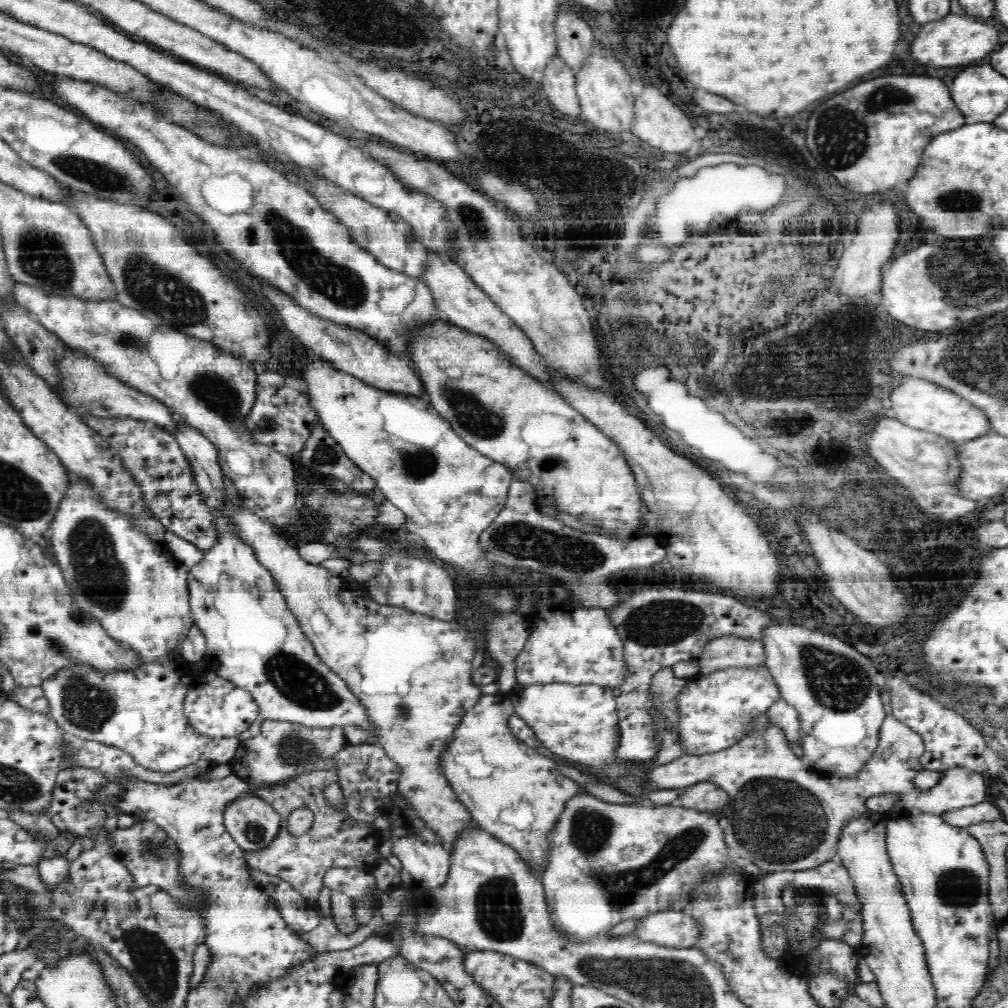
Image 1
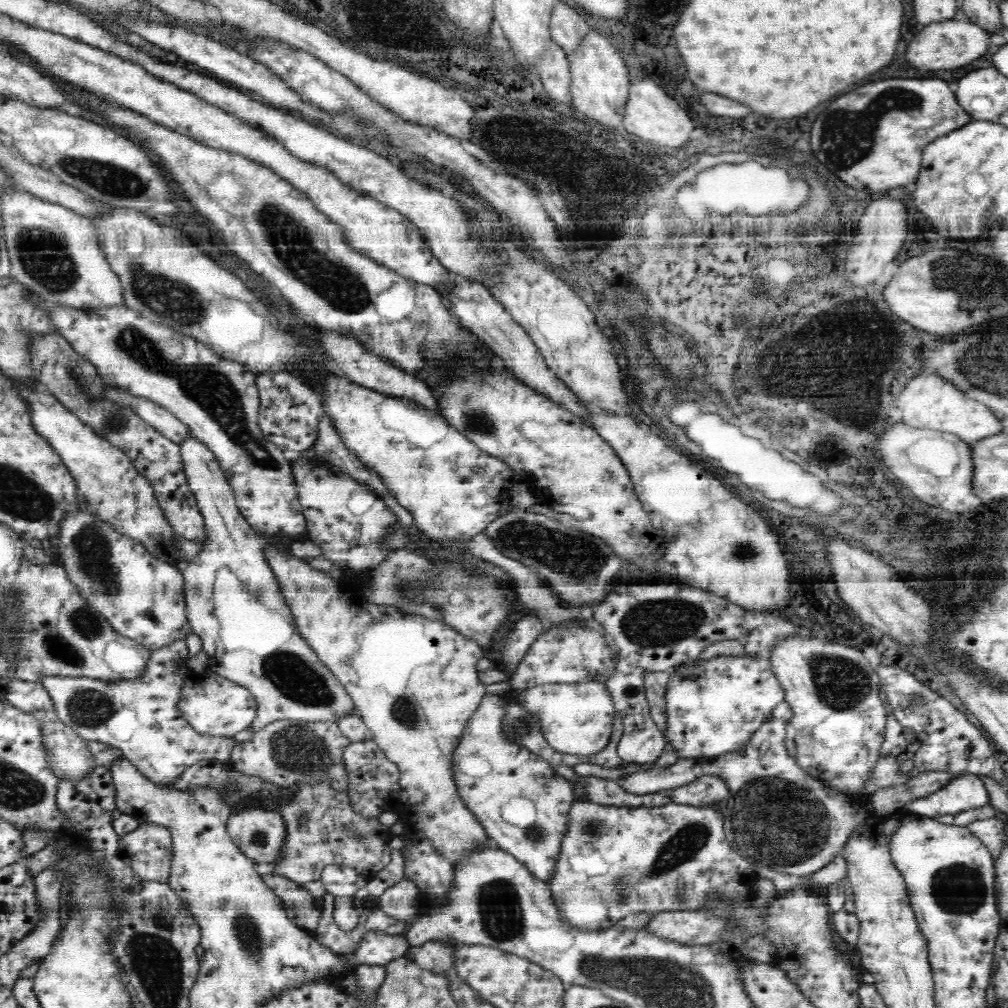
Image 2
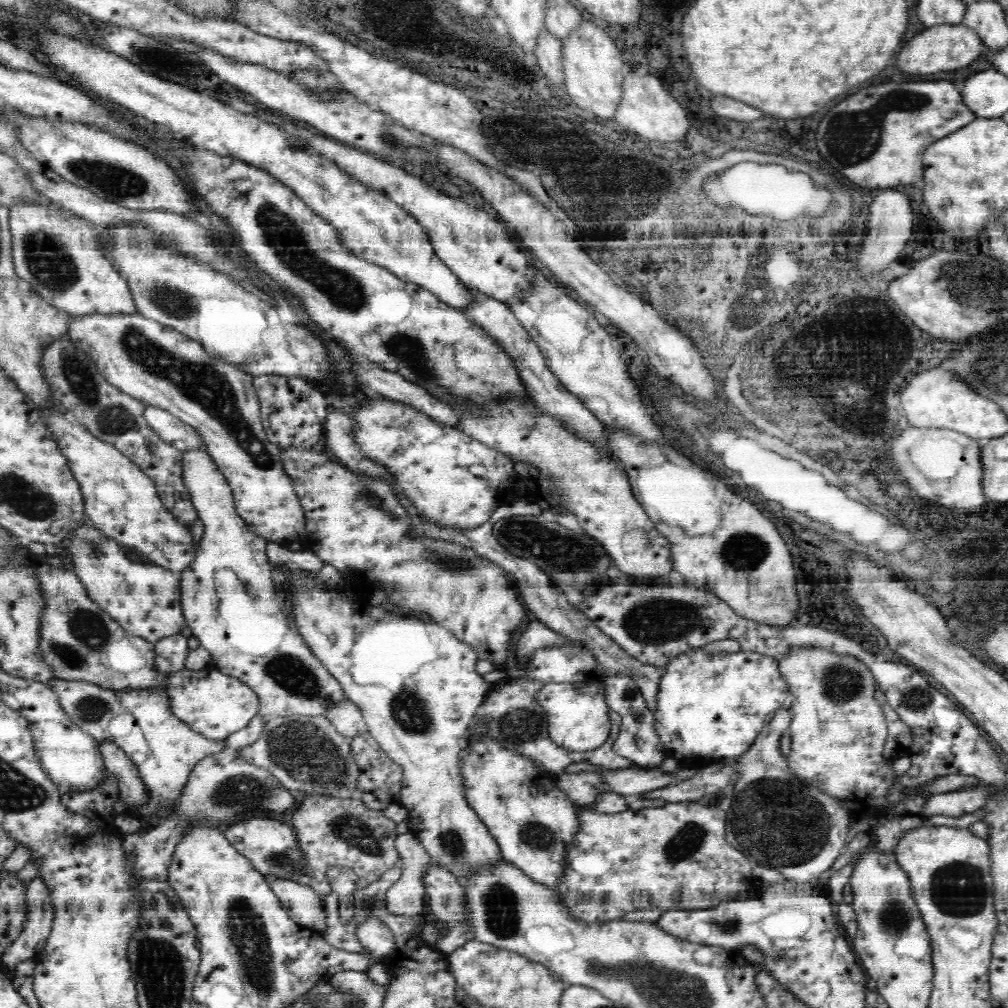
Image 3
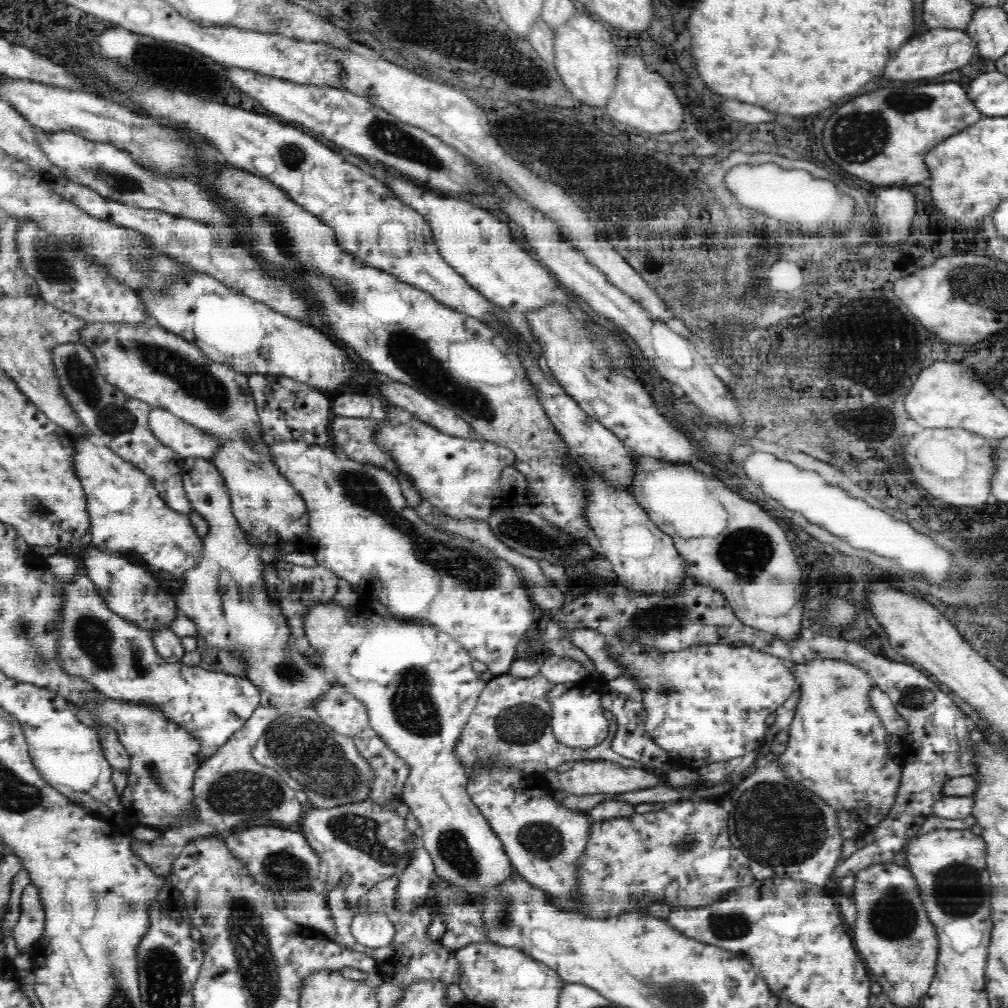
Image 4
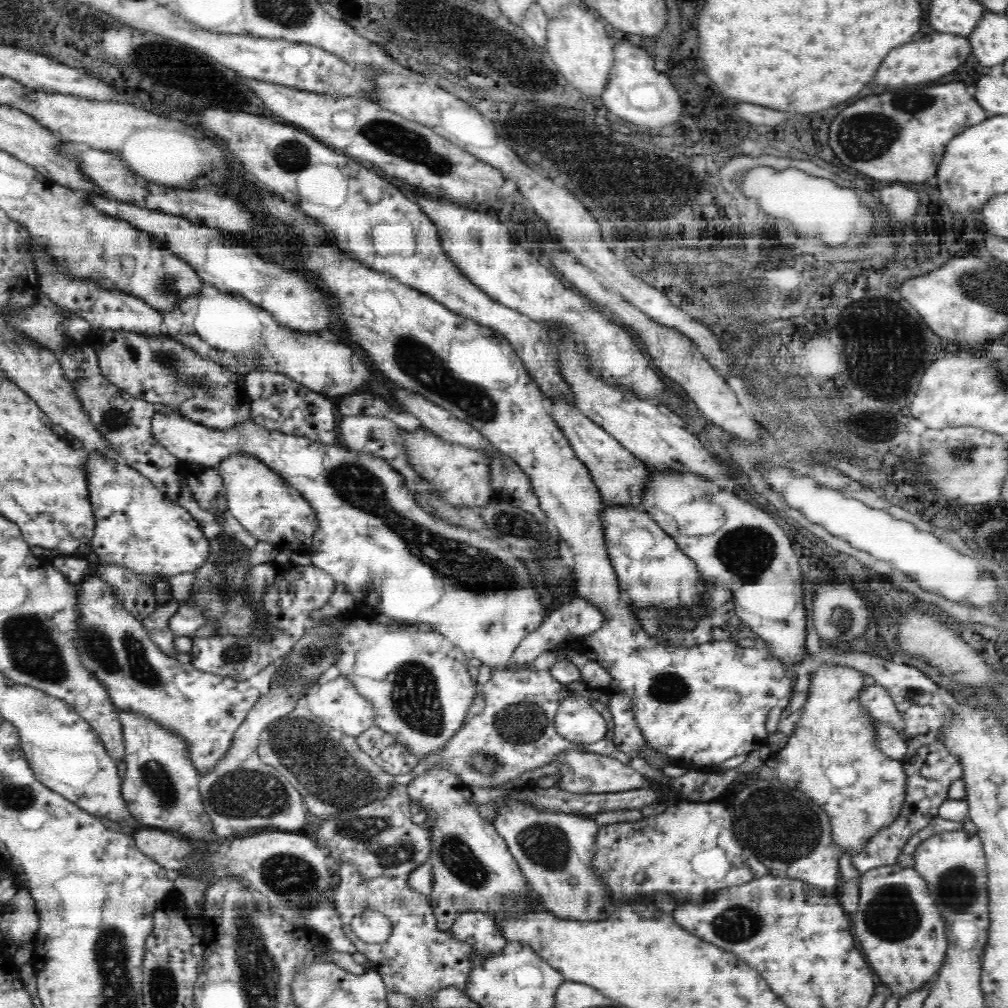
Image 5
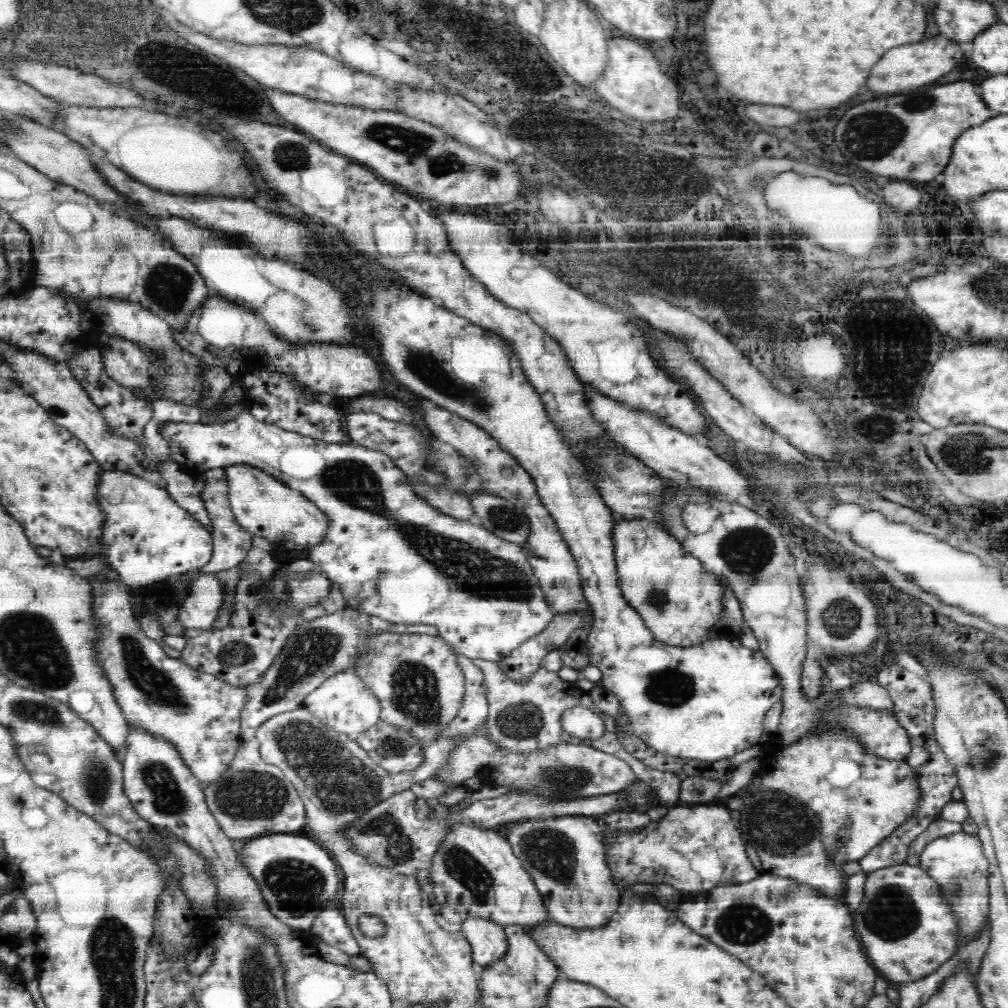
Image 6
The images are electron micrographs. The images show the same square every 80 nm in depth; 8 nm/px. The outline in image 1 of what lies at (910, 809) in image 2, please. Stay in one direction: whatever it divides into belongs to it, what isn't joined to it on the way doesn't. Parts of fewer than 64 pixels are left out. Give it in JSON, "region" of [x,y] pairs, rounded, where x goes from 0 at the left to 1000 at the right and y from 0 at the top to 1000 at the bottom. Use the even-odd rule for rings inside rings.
{"region":[[[875,685],[873,691],[880,707],[872,726],[872,740],[859,758],[846,771],[814,771],[808,768],[799,760],[796,752],[790,751],[783,737],[793,738],[791,724],[793,712],[790,702],[781,698],[777,693],[762,704],[760,710],[765,714],[746,729],[741,728],[733,737],[704,749],[679,749],[663,758],[650,759],[649,764],[641,766],[636,774],[638,780],[646,784],[679,783],[690,776],[704,774],[723,788],[723,795],[714,804],[716,814],[722,816],[719,823],[719,836],[724,850],[731,851],[737,856],[750,857],[755,867],[776,864],[801,864],[813,860],[829,849],[831,835],[836,831],[836,819],[845,813],[857,808],[861,803],[858,796],[863,790],[880,786],[891,788],[898,793],[901,802],[913,803],[923,808],[936,809],[940,804],[966,800],[978,794],[978,776],[974,767],[959,762],[948,761],[934,766],[932,776],[921,784],[912,785],[907,780],[907,771],[915,760],[911,752],[917,748],[918,740],[915,731],[901,719],[893,716],[886,709],[885,689]]]}

